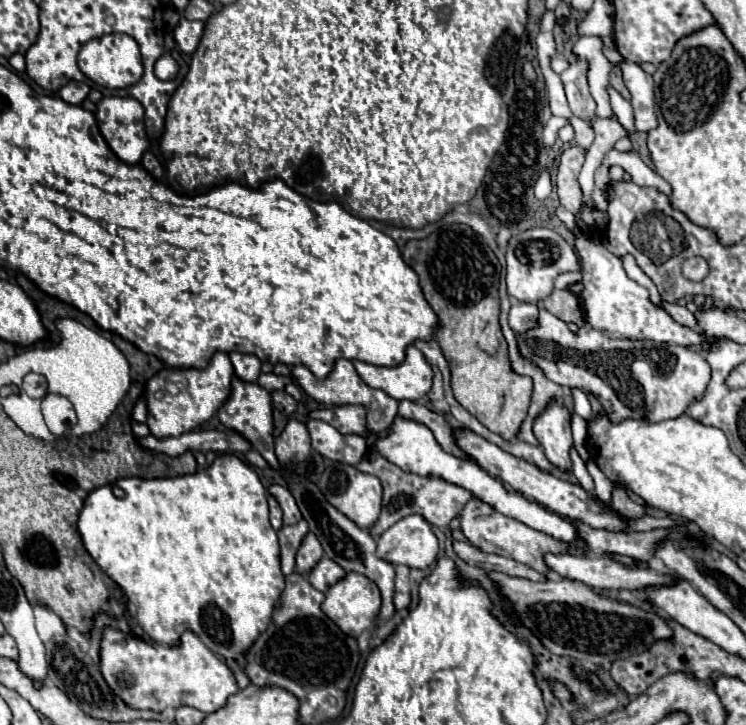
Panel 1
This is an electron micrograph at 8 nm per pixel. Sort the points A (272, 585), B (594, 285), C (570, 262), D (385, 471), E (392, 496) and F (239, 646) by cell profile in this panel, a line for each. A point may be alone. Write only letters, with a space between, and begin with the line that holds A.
A F
B
C
D E

